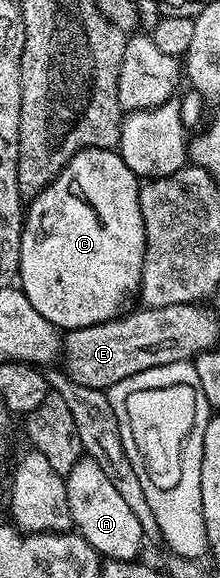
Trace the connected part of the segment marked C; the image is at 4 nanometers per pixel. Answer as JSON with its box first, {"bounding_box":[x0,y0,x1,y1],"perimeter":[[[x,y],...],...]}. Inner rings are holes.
{"bounding_box":[18,148,146,330],"perimeter":[[[85,148],[60,174],[29,201],[22,221],[18,280],[22,292],[36,306],[36,314],[59,330],[73,330],[117,320],[141,293],[146,235],[140,214],[139,177],[112,148]]]}

